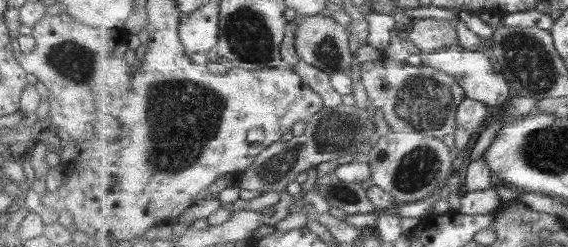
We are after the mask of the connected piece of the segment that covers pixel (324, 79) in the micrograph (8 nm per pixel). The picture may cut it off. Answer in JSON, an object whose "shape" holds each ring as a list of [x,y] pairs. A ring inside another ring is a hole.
{"shape":[[[298,61],[293,69],[325,100],[326,107],[336,107],[342,104],[342,95],[332,86],[331,76],[315,66]]]}

